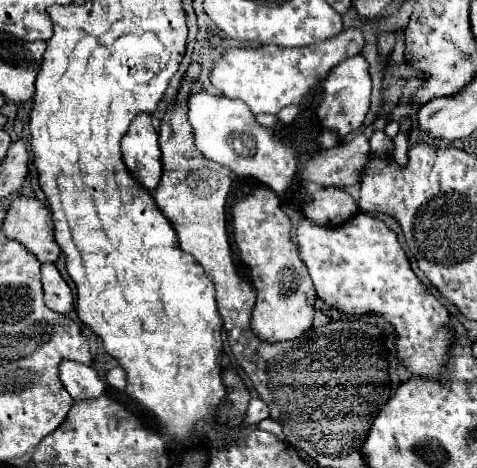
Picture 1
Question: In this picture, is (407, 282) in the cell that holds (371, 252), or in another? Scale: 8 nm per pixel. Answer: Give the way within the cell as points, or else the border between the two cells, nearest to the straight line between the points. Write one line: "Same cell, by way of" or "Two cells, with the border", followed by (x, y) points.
Same cell, by way of (382, 271)

